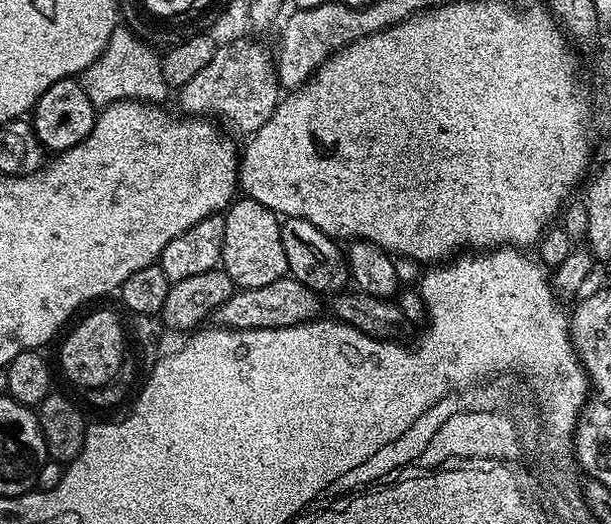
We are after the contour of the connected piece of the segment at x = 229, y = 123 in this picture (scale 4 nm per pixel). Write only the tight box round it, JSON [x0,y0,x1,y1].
[180,37,283,136]

